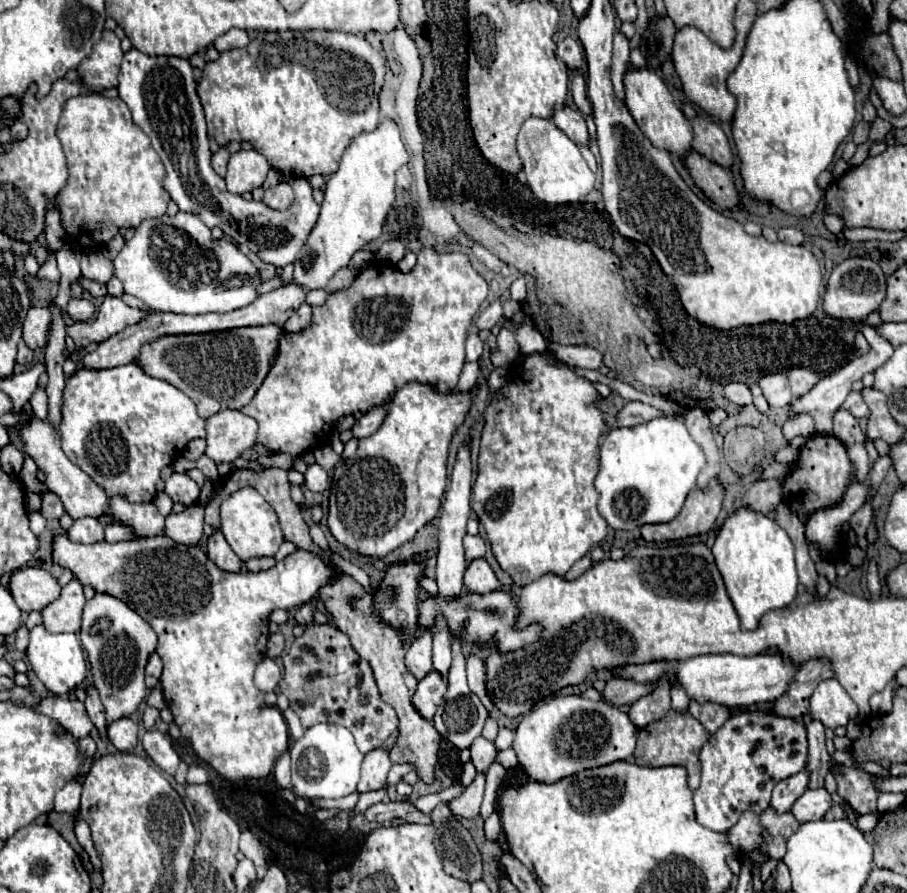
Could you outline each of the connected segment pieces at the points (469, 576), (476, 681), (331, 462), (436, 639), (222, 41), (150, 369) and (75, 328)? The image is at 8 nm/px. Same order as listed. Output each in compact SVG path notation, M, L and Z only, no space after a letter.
M485 558L473 560L467 566L465 576L463 576L463 586L465 586L465 590L479 592L479 594L487 594L487 592L493 592L493 590L501 588L495 572L491 570L491 566L487 564Z
M471 656L467 660L467 680L469 680L469 688L479 696L483 706L490 712L493 708L493 702L489 700L489 694L485 690L485 664L481 658Z
M325 446L325 448L315 450L315 460L317 460L317 464L321 464L325 470L331 470L331 468L341 460L341 456L339 456L337 452L333 452L329 446Z
M437 618L437 628L433 634L433 666L443 676L447 676L451 666L451 640L443 618Z
M231 28L229 32L225 32L223 36L219 36L213 42L217 52L227 52L227 50L233 50L233 48L245 48L247 44L249 44L249 36L241 28Z
M275 324L269 326L247 326L247 328L233 328L223 332L207 332L207 334L193 334L193 336L163 336L153 344L147 344L141 354L137 356L137 364L149 374L159 380L167 380L181 392L185 392L197 406L203 418L217 414L219 410L231 408L241 410L245 404L251 402L259 386L263 384L279 348L281 328Z
M105 296L103 310L99 310L97 318L93 322L75 322L71 328L67 328L67 334L75 340L77 348L87 348L93 342L99 344L109 340L109 336L115 336L117 332L145 320L147 316L147 310L131 308L121 298Z

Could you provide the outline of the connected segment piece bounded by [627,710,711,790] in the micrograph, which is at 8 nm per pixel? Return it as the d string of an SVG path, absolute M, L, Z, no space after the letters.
M669 710L665 714L665 718L661 718L661 720L657 720L657 722L639 730L637 748L635 748L633 756L629 756L627 762L633 762L637 766L649 766L649 768L683 766L683 768L687 768L687 774L689 774L689 788L697 790L699 788L699 778L701 778L699 752L701 752L701 746L709 740L709 736L711 734L689 712L679 714L675 710Z

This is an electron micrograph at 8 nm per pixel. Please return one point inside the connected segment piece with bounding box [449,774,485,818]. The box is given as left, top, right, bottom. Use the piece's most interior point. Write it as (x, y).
(467, 805)

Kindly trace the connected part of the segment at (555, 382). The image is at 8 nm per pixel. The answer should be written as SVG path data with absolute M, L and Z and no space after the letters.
M551 350L523 356L523 360L517 362L509 370L509 384L505 388L501 388L499 392L489 392L489 404L485 408L485 426L483 426L481 448L479 448L479 472L477 472L473 492L471 492L471 508L475 510L475 514L479 516L479 522L483 524L483 528L487 532L487 538L491 542L491 548L493 548L493 554L495 554L499 566L515 580L517 586L525 586L549 572L553 572L557 576L565 576L565 572L579 558L583 558L591 548L595 548L609 532L607 520L597 510L599 494L593 486L593 480L599 472L599 444L607 430L603 412L599 410L599 392L587 378L575 374L575 366L569 366L569 364L555 366L555 364L557 364L557 358L553 356Z

